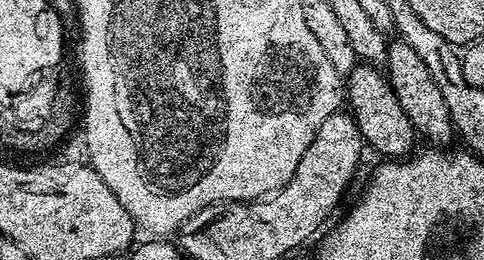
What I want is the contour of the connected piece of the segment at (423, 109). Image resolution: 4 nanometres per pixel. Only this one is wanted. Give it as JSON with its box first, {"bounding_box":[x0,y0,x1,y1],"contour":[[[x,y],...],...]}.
{"bounding_box":[386,40,454,146],"contour":[[[389,40],[386,48],[388,50],[386,62],[388,84],[391,85],[394,95],[398,95],[398,103],[402,103],[402,111],[406,111],[406,119],[410,119],[412,128],[423,140],[424,137],[428,140],[425,142],[429,146],[447,146],[451,142],[448,140],[453,140],[454,137],[450,111],[442,99],[442,91],[438,91],[438,83],[434,83],[430,71],[426,71],[426,63],[418,59],[414,47],[410,47],[410,43],[405,41]]]}

